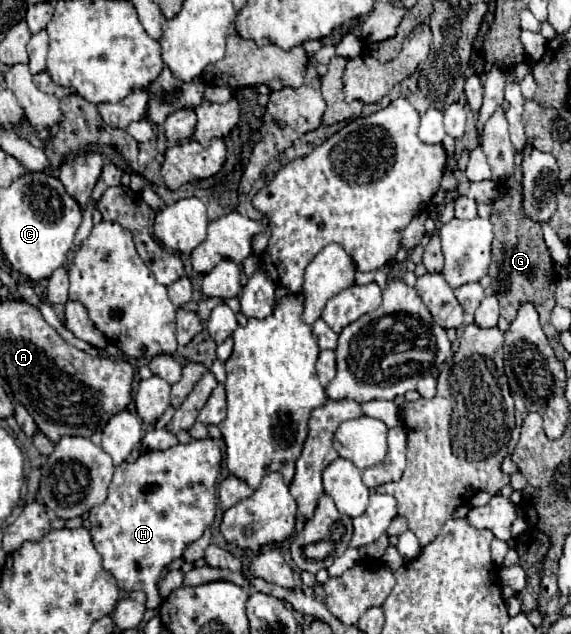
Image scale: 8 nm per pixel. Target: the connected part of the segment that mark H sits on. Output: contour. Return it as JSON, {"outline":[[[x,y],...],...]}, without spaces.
{"outline":[[[211,438],[193,440],[191,444],[177,444],[163,452],[153,452],[153,450],[143,452],[135,462],[131,464],[123,462],[121,466],[117,466],[115,476],[109,484],[109,496],[105,504],[99,504],[89,512],[91,536],[97,552],[103,558],[103,568],[115,576],[117,586],[121,590],[145,592],[147,594],[145,606],[149,610],[159,608],[161,604],[157,582],[165,566],[169,566],[175,558],[181,558],[185,546],[197,540],[215,518],[215,508],[217,508],[215,486],[217,486],[221,460],[223,460],[223,454]]]}

